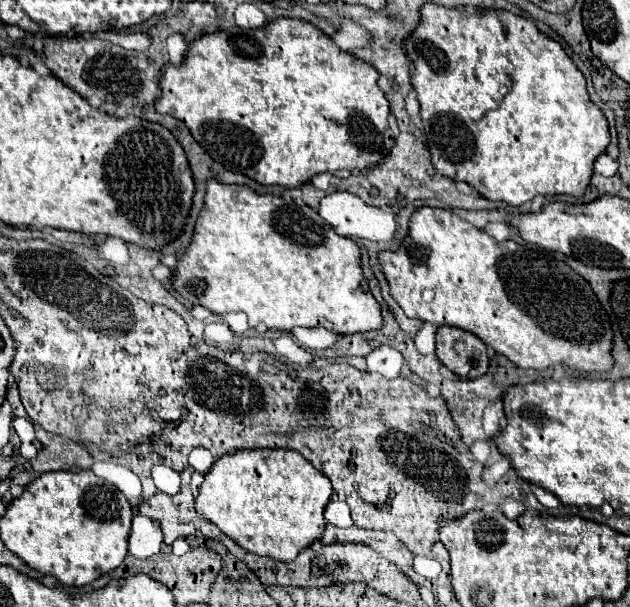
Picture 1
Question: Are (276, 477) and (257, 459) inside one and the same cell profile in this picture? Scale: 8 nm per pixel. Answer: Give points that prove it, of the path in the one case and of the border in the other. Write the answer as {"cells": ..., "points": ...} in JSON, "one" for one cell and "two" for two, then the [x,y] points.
{"cells":"one","points":[[272,479]]}

